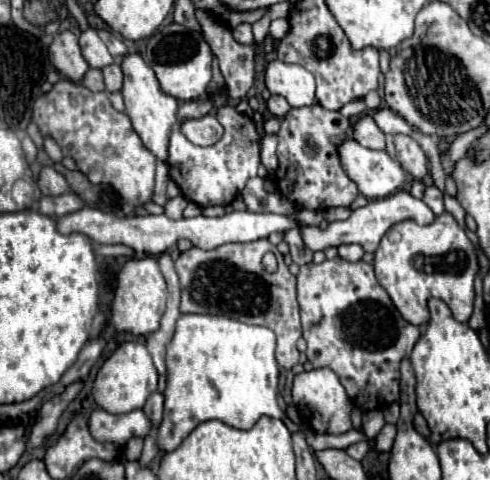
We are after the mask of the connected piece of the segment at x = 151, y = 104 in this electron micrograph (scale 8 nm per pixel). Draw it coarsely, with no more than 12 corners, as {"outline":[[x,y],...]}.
{"outline":[[139,53],[123,67],[125,113],[143,145],[169,157],[177,99]]}

